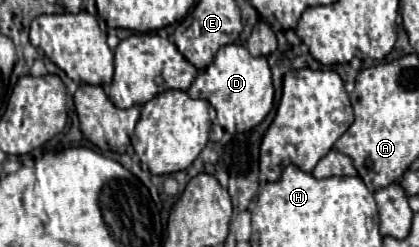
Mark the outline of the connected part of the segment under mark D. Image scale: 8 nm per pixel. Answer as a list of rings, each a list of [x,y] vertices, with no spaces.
[[[241,44],[223,46],[215,60],[197,74],[195,82],[187,90],[191,98],[209,100],[217,110],[217,122],[227,132],[243,132],[255,128],[273,108],[273,78],[263,56],[251,56],[249,50]]]

